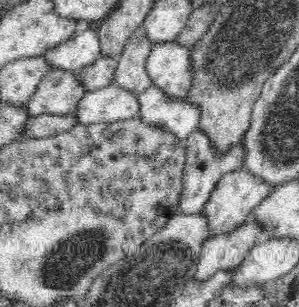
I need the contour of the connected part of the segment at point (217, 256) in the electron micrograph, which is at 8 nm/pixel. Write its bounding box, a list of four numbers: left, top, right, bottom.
[192,222,262,283]

